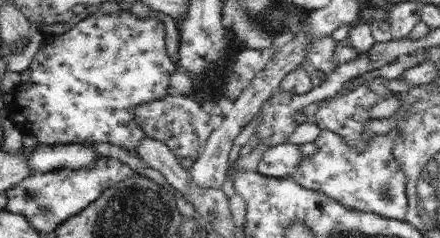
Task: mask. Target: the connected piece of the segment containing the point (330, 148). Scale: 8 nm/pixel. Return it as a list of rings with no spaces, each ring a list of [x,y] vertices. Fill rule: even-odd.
[[[397,126],[388,134],[377,136],[367,147],[368,151],[359,153],[357,149],[347,147],[335,132],[321,129],[313,140],[317,150],[308,156],[301,156],[298,168],[291,177],[299,186],[319,191],[349,211],[405,222],[409,206],[407,175],[396,152],[397,144],[405,132],[403,126]]]

